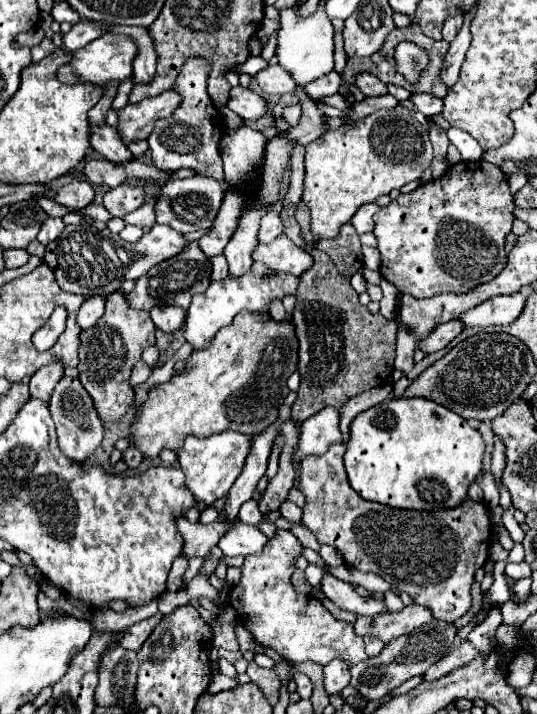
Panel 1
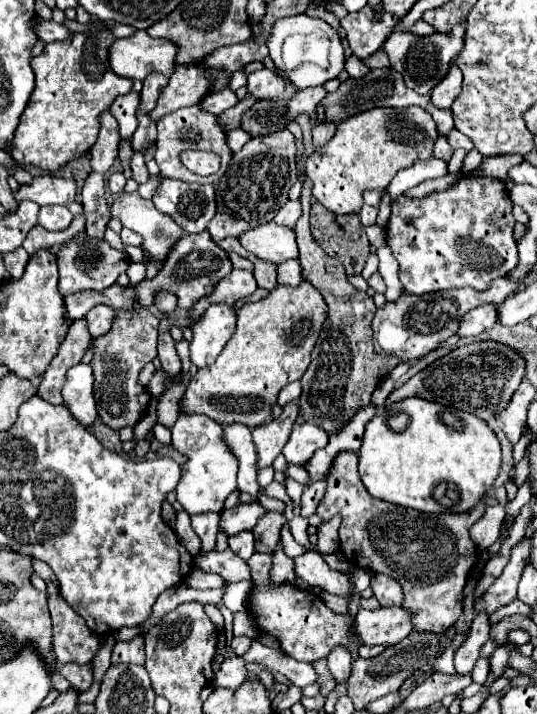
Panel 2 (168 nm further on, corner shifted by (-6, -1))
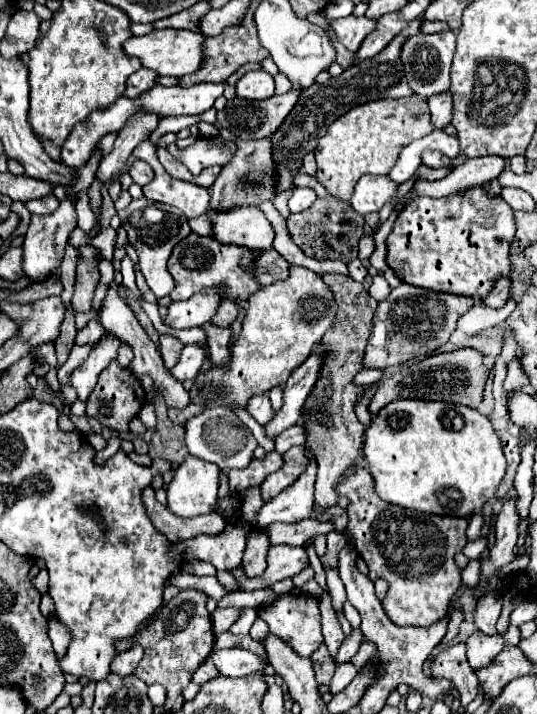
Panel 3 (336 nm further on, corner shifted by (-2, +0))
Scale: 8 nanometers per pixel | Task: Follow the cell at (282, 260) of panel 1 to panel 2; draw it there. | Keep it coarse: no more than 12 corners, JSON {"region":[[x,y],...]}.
{"region":[[262,223],[238,241],[258,259],[298,257],[294,231]]}

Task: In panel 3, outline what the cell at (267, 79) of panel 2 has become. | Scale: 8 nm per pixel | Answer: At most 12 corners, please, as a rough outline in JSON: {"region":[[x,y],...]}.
{"region":[[264,70],[248,72],[236,82],[246,100],[274,96],[274,80]]}

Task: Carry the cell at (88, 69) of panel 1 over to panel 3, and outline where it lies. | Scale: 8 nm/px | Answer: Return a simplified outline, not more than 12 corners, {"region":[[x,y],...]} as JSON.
{"region":[[152,30],[124,42],[158,76],[192,74],[202,34]]}

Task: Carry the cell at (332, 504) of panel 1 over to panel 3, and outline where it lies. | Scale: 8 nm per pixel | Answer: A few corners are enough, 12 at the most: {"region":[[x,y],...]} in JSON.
{"region":[[366,468],[338,486],[396,626],[428,628],[460,586],[466,518],[384,502]]}

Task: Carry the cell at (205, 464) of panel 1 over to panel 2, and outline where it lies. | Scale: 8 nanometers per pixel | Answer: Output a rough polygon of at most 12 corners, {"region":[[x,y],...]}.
{"region":[[182,413],[172,445],[186,457],[176,487],[190,515],[220,513],[238,461],[222,427]]}

